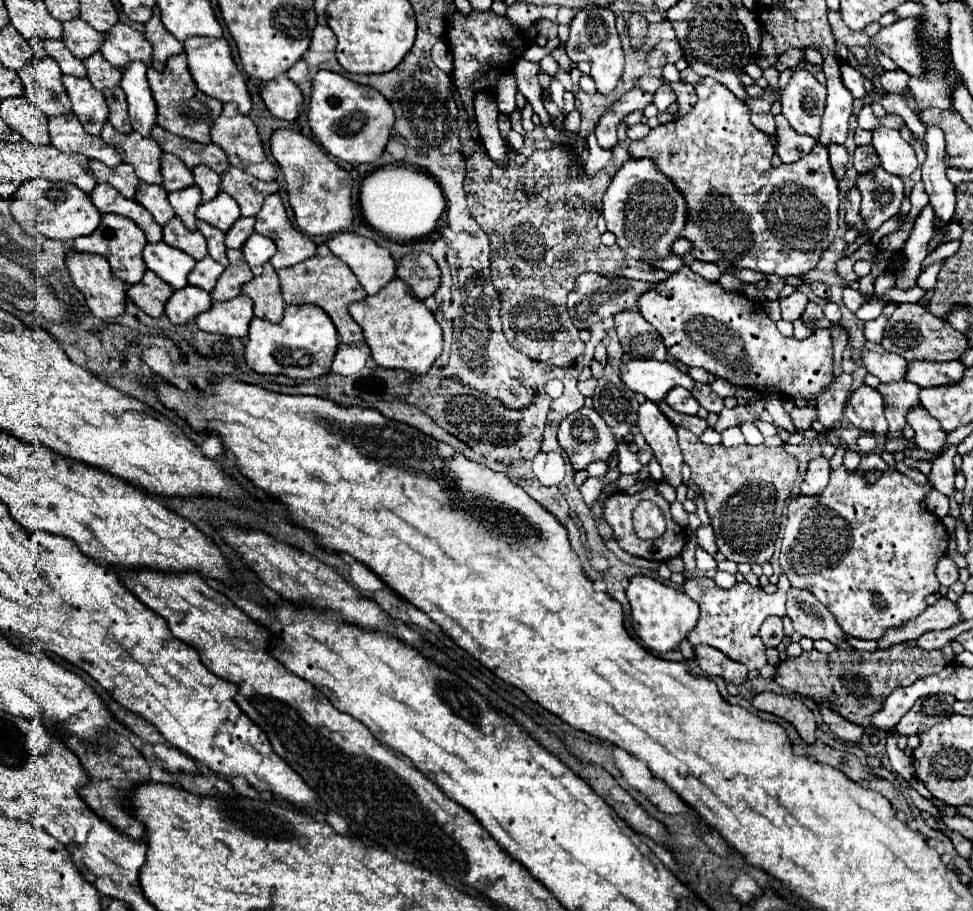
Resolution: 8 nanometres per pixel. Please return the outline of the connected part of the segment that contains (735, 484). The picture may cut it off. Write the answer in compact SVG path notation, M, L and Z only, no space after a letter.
M678 426L678 440L684 462L692 470L692 482L700 488L706 502L706 510L716 532L718 550L728 560L734 560L738 564L750 562L762 566L770 562L786 500L798 478L798 460L788 454L784 446L708 446L682 426Z

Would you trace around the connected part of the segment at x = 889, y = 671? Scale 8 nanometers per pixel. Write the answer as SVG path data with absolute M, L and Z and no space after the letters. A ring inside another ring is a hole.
M896 644L888 650L906 650L898 660L880 660L876 652L856 652L856 650L836 650L834 654L822 654L818 650L802 652L800 656L790 656L782 660L776 668L774 682L788 692L794 692L802 698L812 698L818 706L830 704L832 712L844 716L846 720L870 726L872 714L882 708L882 702L896 686L908 686L922 676L940 672L946 664L940 650L922 650L910 648L906 644ZM848 682L848 686L846 686Z

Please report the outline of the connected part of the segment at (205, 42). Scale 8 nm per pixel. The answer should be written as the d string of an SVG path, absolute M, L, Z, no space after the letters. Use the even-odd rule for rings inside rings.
M192 36L184 42L184 52L188 56L190 74L196 82L196 86L210 98L216 98L220 102L236 102L238 110L242 114L248 114L252 108L252 100L244 82L244 76L240 74L238 66L232 60L230 46L224 38L204 38L204 36Z

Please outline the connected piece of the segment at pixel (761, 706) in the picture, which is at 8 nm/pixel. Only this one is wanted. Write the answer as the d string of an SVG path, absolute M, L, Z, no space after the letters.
M760 692L754 696L752 704L756 710L776 714L776 716L788 720L790 724L794 724L804 742L808 742L808 744L814 742L816 720L814 720L814 714L810 712L810 708L800 698L774 694L774 692Z

